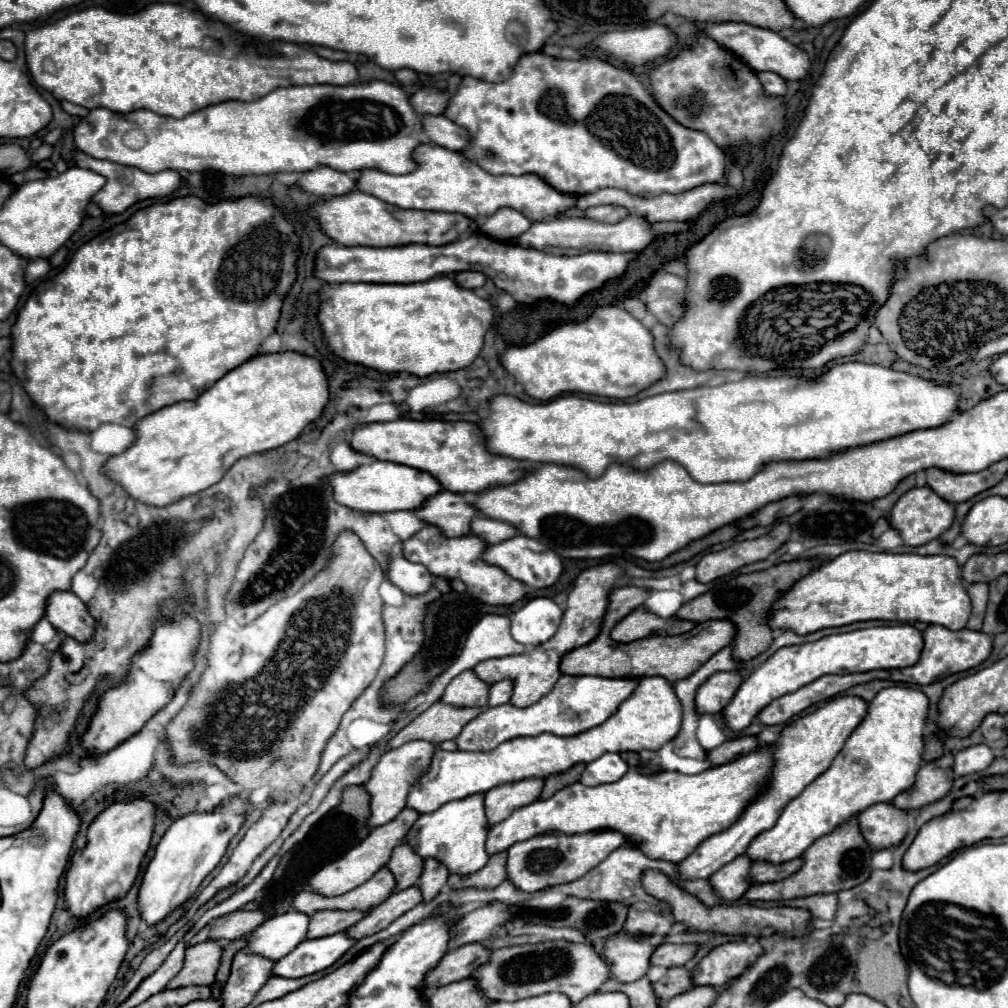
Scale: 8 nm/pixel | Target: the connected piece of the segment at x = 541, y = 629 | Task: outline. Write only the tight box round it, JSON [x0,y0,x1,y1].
[512,598,562,646]

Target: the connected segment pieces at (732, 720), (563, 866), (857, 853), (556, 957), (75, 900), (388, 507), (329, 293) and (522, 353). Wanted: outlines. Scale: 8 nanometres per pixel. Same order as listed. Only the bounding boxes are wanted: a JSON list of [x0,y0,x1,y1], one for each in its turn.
[[722,624,922,732],[506,830,626,892],[744,818,872,902],[470,940,610,1004],[66,798,156,916],[330,462,442,512],[318,278,494,378],[502,306,666,402]]

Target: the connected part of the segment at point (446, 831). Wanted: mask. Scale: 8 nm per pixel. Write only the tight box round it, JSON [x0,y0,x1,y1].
[404,794,490,876]

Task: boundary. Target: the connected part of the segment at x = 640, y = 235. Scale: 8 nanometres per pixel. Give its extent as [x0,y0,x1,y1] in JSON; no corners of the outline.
[512,216,658,252]

